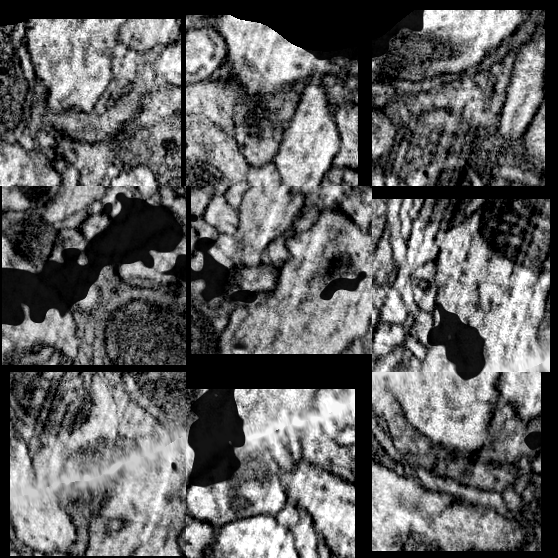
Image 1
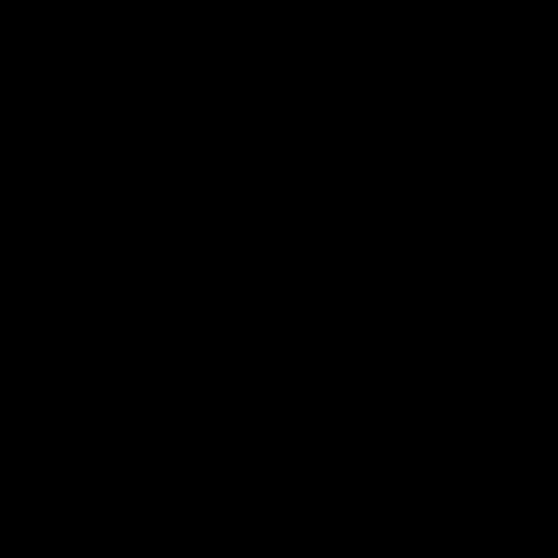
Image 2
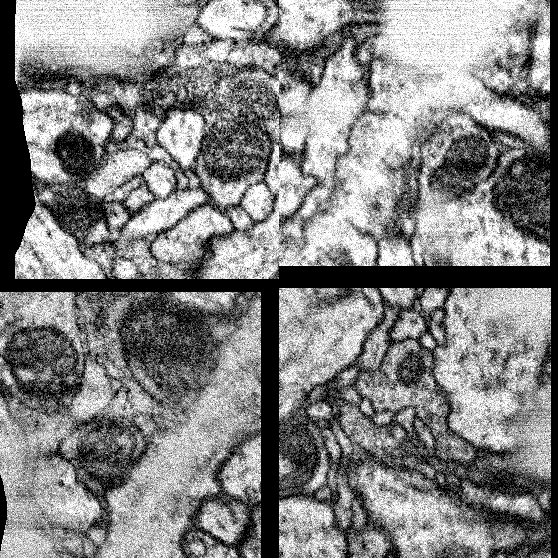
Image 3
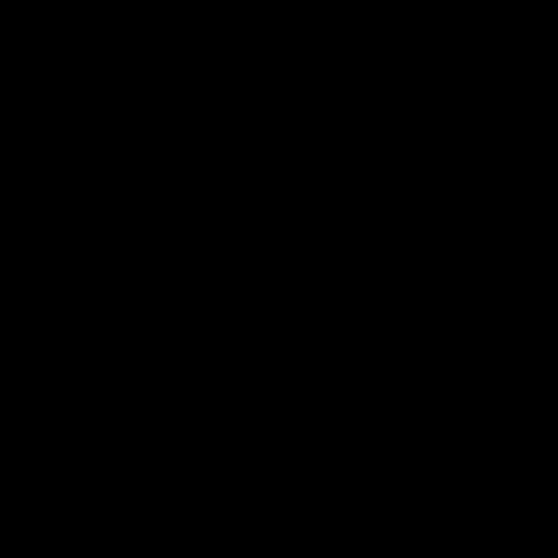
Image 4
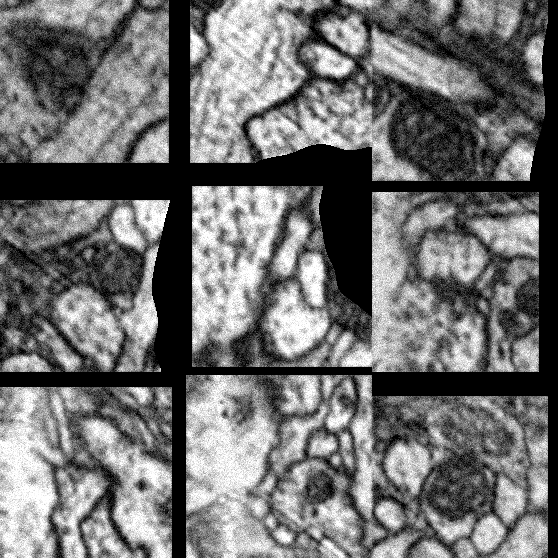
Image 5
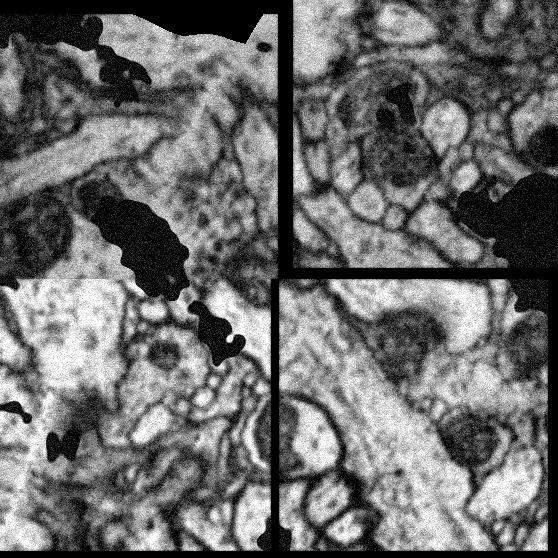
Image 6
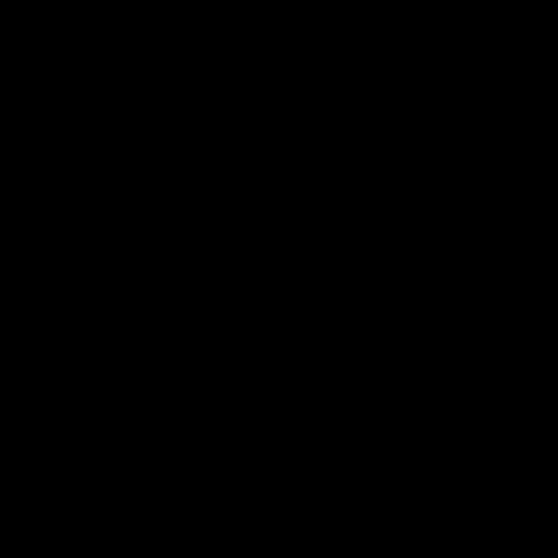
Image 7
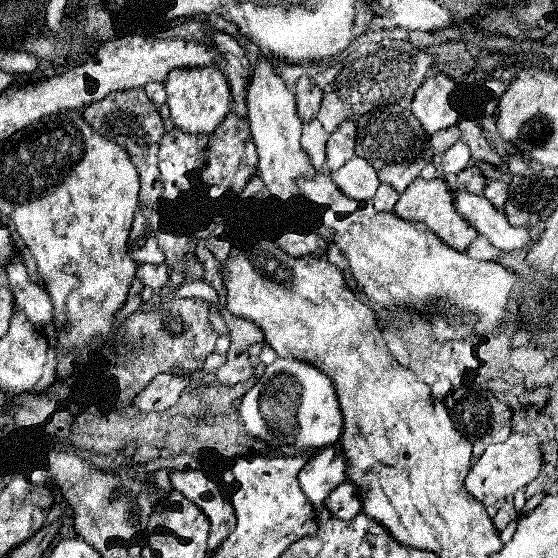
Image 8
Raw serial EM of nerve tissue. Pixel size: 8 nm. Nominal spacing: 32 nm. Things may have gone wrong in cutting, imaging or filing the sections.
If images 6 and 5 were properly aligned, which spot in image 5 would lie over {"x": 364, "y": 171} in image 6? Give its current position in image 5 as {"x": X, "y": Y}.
{"x": 492, "y": 503}

